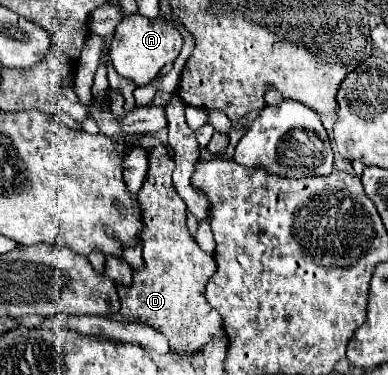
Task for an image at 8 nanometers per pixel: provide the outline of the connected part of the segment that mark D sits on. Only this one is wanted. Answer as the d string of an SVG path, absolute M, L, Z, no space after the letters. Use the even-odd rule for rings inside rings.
M144 135L138 145L146 147L150 153L150 169L142 189L138 191L144 217L144 269L142 273L134 273L130 287L118 285L120 313L160 329L168 337L172 349L186 349L194 353L196 349L202 349L210 337L226 337L222 317L208 305L204 295L206 283L216 271L216 261L198 247L186 229L186 207L172 185L174 161L168 155L168 149L160 143L160 139L150 135Z

